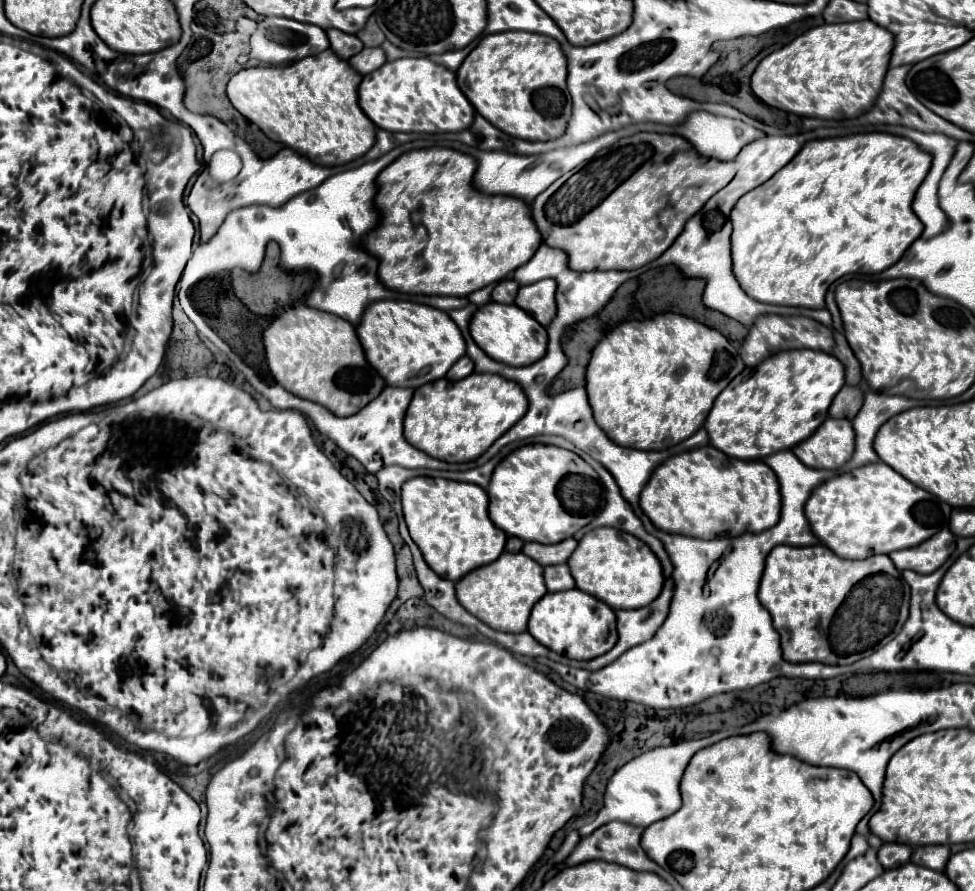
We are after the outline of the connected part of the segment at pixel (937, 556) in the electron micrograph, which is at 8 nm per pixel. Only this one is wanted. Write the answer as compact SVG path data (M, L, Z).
M950 529L938 531L938 535L930 537L928 541L920 543L912 549L902 549L890 553L890 559L894 561L898 571L912 569L916 573L934 573L956 549L956 537L950 533Z

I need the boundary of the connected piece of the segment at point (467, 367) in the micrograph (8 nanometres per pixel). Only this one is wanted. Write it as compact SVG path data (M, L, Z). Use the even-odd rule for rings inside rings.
M464 355L462 359L458 359L458 363L454 363L454 367L450 367L450 371L446 373L446 379L448 381L458 381L458 379L464 379L466 375L474 373L474 363Z

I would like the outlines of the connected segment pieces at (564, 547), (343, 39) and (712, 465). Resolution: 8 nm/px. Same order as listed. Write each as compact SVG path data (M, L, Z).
M570 537L570 539L566 539L562 543L554 543L554 545L526 543L522 547L522 553L528 555L530 559L534 559L536 563L540 563L542 567L546 567L546 565L556 565L556 563L566 563L576 547L578 547L576 539Z
M328 29L328 39L330 39L330 49L340 57L340 59L350 59L350 55L356 55L358 51L364 49L362 41L356 35L342 33L338 29Z
M712 445L684 451L658 465L640 493L640 507L650 521L670 533L700 539L738 537L774 527L780 519L780 485L764 461L740 461Z

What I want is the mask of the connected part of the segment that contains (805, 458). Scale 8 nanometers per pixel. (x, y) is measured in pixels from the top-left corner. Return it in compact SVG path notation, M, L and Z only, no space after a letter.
M828 417L810 439L798 443L794 455L814 469L840 469L854 453L854 429L846 419Z

